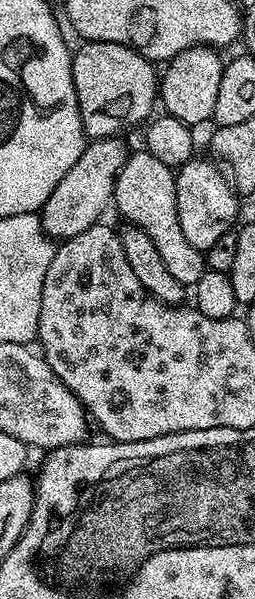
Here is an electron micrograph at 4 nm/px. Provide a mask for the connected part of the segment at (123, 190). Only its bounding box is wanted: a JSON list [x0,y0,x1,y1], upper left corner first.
[113,151,206,287]

